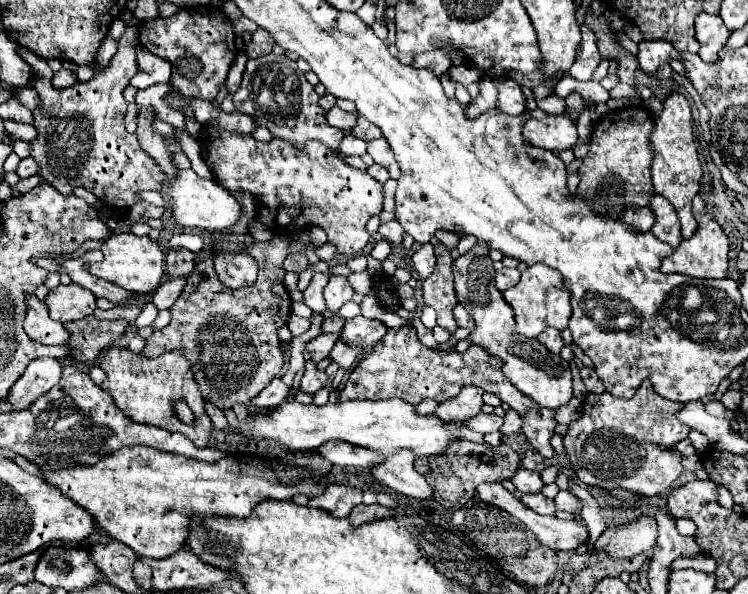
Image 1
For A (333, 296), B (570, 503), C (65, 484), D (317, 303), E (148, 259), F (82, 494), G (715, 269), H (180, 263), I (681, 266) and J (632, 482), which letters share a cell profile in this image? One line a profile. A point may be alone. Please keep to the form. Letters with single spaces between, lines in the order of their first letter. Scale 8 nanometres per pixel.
A
B
C F
D
E
G I
H
J

